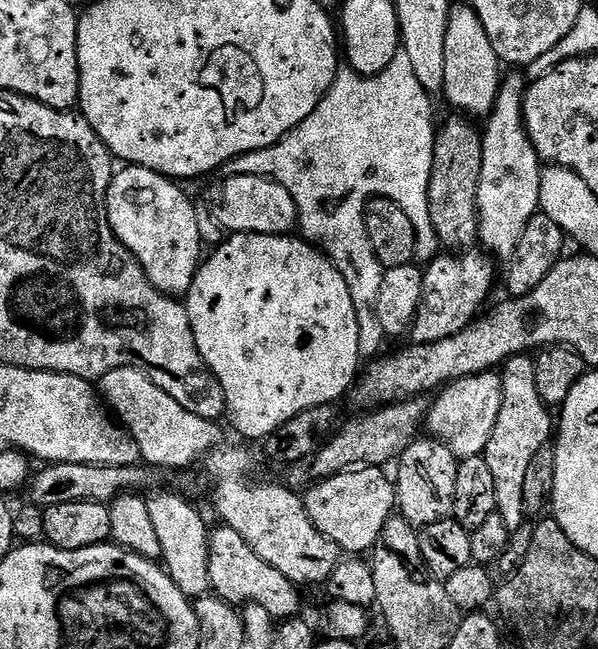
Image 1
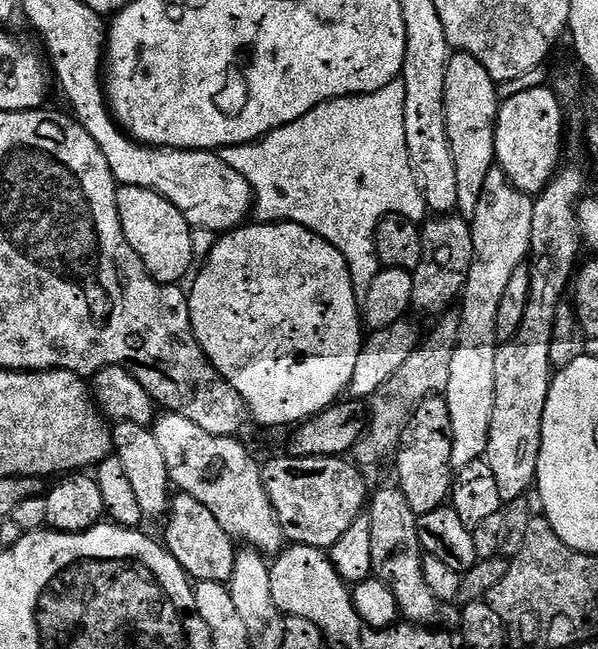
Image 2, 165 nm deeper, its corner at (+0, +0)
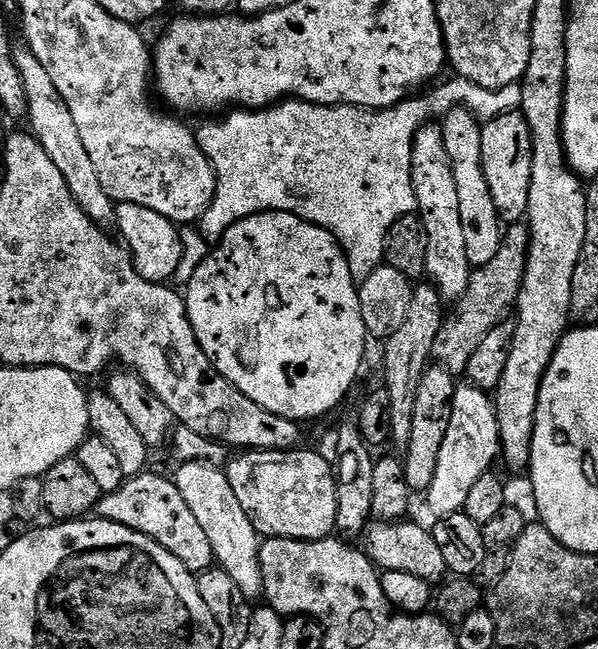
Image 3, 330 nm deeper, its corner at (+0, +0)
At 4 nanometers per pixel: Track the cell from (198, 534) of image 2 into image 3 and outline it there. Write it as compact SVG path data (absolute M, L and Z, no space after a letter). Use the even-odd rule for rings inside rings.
M145 470L139 476L125 479L118 490L103 493L94 512L101 520L125 524L130 530L150 537L158 542L158 546L170 550L170 554L194 574L207 572L213 567L216 559L214 546L210 546L210 538L206 538L198 518L194 518L194 510L186 506L186 498L182 498L175 479L168 477L167 480L164 476L155 476L152 470Z

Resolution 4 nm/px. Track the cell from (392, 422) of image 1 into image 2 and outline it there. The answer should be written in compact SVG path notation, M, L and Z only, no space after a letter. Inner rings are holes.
M452 310L441 315L432 328L432 337L425 339L402 362L401 368L394 373L394 378L386 382L370 397L370 419L367 432L361 437L354 449L357 465L380 464L384 459L395 457L396 449L402 442L402 434L407 430L410 418L420 401L427 400L433 394L444 394L450 382L450 362L454 359L454 350L458 346L460 330L459 311Z

